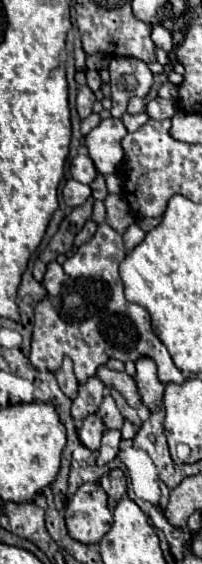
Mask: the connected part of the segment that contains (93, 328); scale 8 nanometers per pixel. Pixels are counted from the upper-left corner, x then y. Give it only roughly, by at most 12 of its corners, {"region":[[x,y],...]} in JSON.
{"region":[[99,224],[35,306],[29,360],[83,384],[109,358],[183,384],[147,310],[127,302],[121,234]]}

